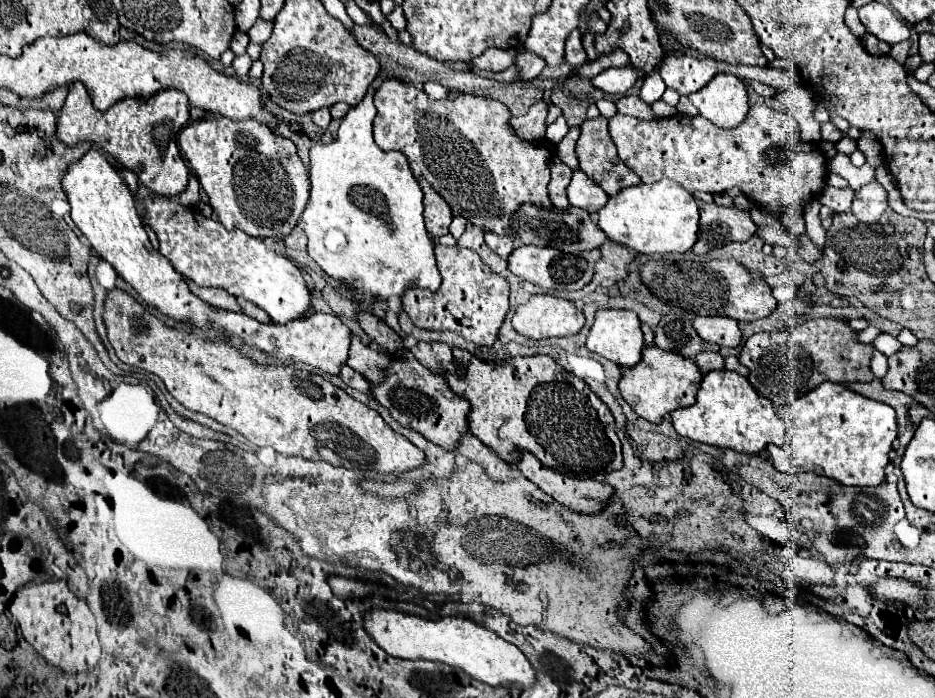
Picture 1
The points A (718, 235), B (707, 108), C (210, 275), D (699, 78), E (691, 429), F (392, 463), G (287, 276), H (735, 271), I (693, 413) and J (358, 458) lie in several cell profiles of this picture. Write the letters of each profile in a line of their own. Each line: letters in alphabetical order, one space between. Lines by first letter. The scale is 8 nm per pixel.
A
B
C G
D
E I
F J
H

